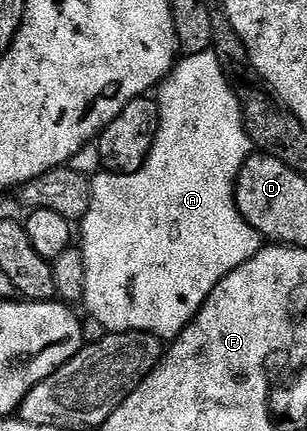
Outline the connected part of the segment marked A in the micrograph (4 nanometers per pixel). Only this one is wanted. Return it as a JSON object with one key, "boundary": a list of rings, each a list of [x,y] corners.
{"boundary":[[[210,49],[204,51],[203,53],[185,55],[184,58],[182,58],[180,62],[178,62],[176,66],[174,66],[173,70],[169,72],[163,84],[163,90],[165,90],[165,103],[163,102],[163,104],[160,106],[161,129],[155,137],[153,148],[151,149],[151,153],[147,157],[147,161],[144,163],[144,165],[141,166],[138,171],[136,171],[135,173],[131,173],[130,175],[115,175],[112,171],[102,170],[100,172],[101,175],[97,175],[95,177],[92,176],[89,185],[89,192],[91,193],[89,211],[87,214],[85,214],[85,218],[80,220],[79,223],[79,227],[81,227],[81,243],[79,242],[79,250],[81,256],[83,257],[83,261],[85,262],[85,297],[83,300],[83,307],[86,307],[86,309],[89,310],[89,314],[87,314],[88,318],[95,322],[98,322],[99,325],[101,325],[106,332],[124,333],[126,331],[140,331],[146,335],[155,335],[158,337],[166,337],[165,335],[169,335],[168,337],[176,337],[180,335],[181,332],[184,331],[185,328],[193,322],[194,317],[201,312],[201,306],[206,303],[206,301],[209,299],[209,294],[215,290],[219,283],[223,281],[225,277],[230,275],[232,271],[239,269],[239,267],[246,263],[247,260],[249,260],[251,257],[255,257],[261,252],[263,246],[263,237],[239,213],[239,209],[237,208],[237,197],[235,194],[237,177],[241,174],[242,165],[245,164],[246,159],[248,159],[251,154],[251,140],[248,133],[245,132],[243,104],[239,98],[238,92],[236,90],[233,92],[233,87],[231,84],[229,84],[229,79],[227,76],[225,76],[225,71],[223,68],[221,68],[221,63],[219,60],[217,60],[217,55],[215,51],[216,50]]]}

